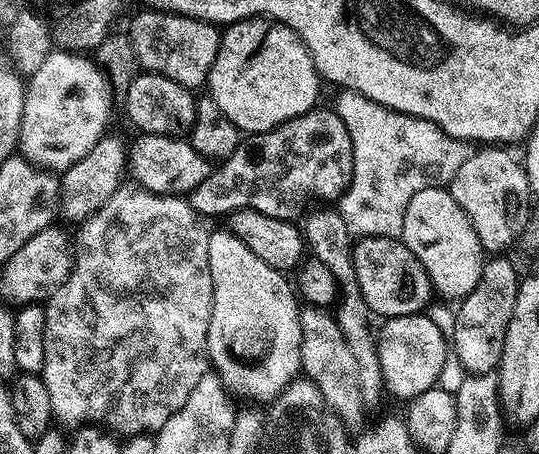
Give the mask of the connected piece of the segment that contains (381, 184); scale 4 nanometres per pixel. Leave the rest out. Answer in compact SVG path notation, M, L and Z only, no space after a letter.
M341 89L337 94L340 95L336 98L334 112L346 126L352 145L352 179L338 199L342 220L346 220L346 228L350 228L350 232L357 239L370 236L400 238L406 216L406 204L410 204L410 196L422 192L422 188L447 187L454 172L458 172L458 168L462 168L462 164L466 164L466 160L474 152L473 147L462 140L449 137L425 118L399 114L396 110L371 102L353 90Z

